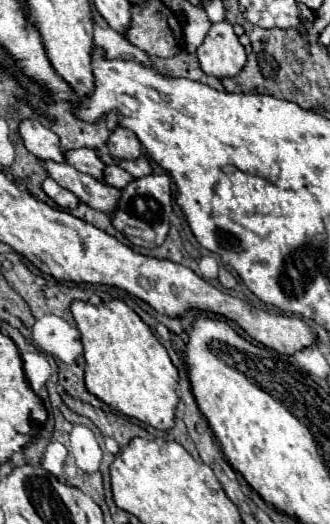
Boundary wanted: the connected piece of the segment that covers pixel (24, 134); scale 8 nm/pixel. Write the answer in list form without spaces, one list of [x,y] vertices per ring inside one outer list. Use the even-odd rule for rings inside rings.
[[[23,120],[21,126],[19,126],[19,134],[25,142],[25,148],[35,154],[39,160],[47,162],[47,160],[53,160],[53,162],[65,162],[65,156],[63,156],[63,150],[61,150],[61,144],[59,144],[59,138],[55,132],[51,132],[43,120]]]

